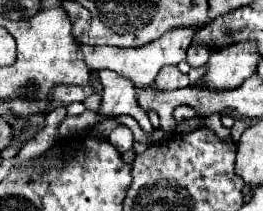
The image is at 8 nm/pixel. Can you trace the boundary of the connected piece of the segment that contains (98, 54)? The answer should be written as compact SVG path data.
M174 28L170 32L166 32L164 36L144 44L144 46L136 46L136 48L114 48L114 46L102 46L102 48L94 48L94 46L82 46L82 52L86 56L86 64L92 68L92 70L114 70L118 72L120 76L126 76L132 80L132 84L140 90L140 88L146 88L154 82L156 74L160 72L162 66L168 66L168 64L178 64L182 60L186 60L186 50L188 46L192 44L194 36L196 36L196 30L200 28Z

